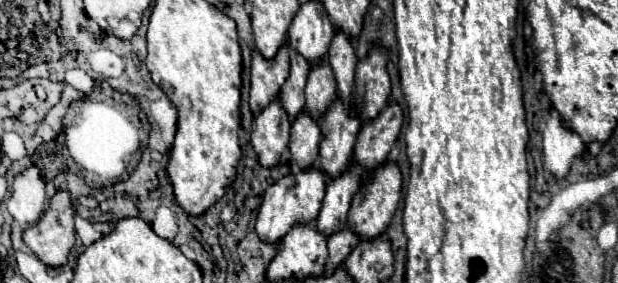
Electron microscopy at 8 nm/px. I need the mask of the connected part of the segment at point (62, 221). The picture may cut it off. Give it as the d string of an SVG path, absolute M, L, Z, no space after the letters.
M59 190L51 198L51 206L43 218L33 228L25 230L23 240L47 266L63 266L67 264L69 250L75 244L73 218L75 208L71 196L65 190Z

